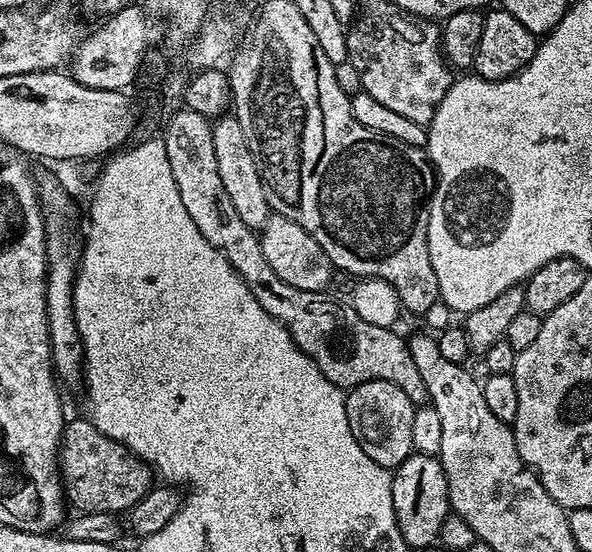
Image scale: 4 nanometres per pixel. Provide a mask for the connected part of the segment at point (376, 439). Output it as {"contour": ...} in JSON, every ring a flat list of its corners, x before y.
{"contour":[[385,380,362,382,347,393,344,405,350,430,358,446,366,450,366,458,374,458,378,466,394,470,406,457,413,455,411,439,417,405,408,397,406,390]]}

